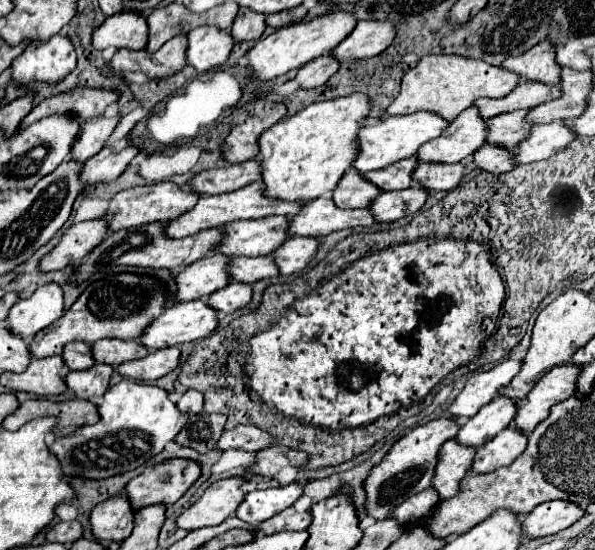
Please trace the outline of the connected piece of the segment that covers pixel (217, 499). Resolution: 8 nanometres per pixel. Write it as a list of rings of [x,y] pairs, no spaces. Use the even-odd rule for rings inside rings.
[[[243,476],[213,482],[203,492],[203,496],[177,518],[177,526],[185,530],[197,530],[203,526],[221,524],[223,520],[233,516],[239,504],[243,502],[245,498],[245,492],[241,490],[243,484],[245,484]]]

